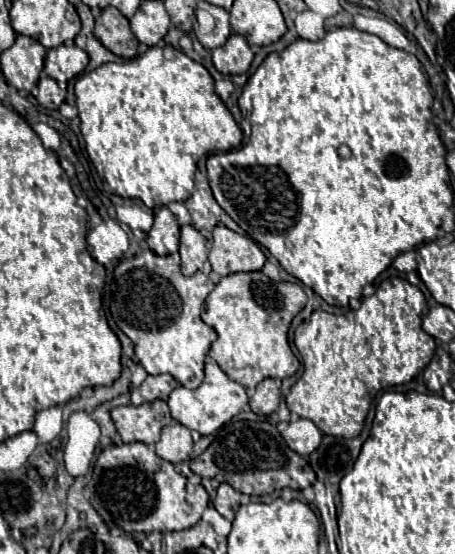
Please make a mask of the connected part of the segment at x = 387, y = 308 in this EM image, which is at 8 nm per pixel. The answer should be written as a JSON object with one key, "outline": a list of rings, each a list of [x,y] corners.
{"outline":[[[403,278],[383,280],[375,294],[363,298],[361,308],[347,316],[333,316],[323,310],[315,310],[311,318],[303,320],[295,330],[295,346],[303,358],[303,376],[293,384],[287,394],[287,406],[291,412],[315,422],[323,434],[339,438],[355,438],[363,430],[365,416],[371,408],[375,394],[383,388],[409,382],[421,372],[433,356],[435,340],[423,332],[421,320],[427,312],[425,296],[419,288],[411,286]]]}

